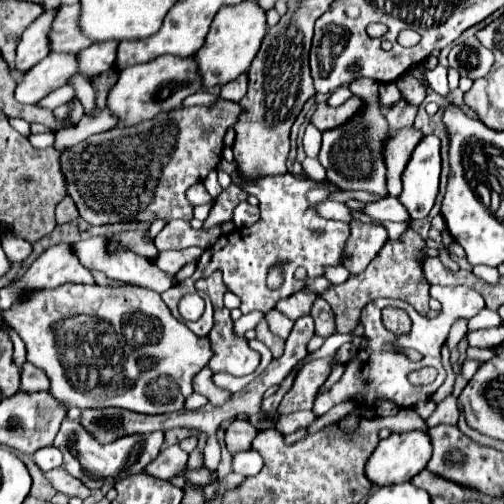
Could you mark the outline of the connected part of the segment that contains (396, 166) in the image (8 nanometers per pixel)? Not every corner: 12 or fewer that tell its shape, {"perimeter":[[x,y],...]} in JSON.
{"perimeter":[[404,127],[386,139],[386,189],[398,197],[400,175],[424,133]]}

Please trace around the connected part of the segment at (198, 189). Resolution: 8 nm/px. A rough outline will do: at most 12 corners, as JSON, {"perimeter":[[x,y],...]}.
{"perimeter":[[202,183],[188,189],[192,205],[204,205],[212,201]]}

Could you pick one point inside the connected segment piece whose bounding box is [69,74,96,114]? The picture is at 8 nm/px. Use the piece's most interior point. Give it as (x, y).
(84, 91)

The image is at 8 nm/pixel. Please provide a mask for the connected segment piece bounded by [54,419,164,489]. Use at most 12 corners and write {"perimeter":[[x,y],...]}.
{"perimeter":[[64,419],[54,445],[90,489],[154,461],[164,433],[98,443]]}

